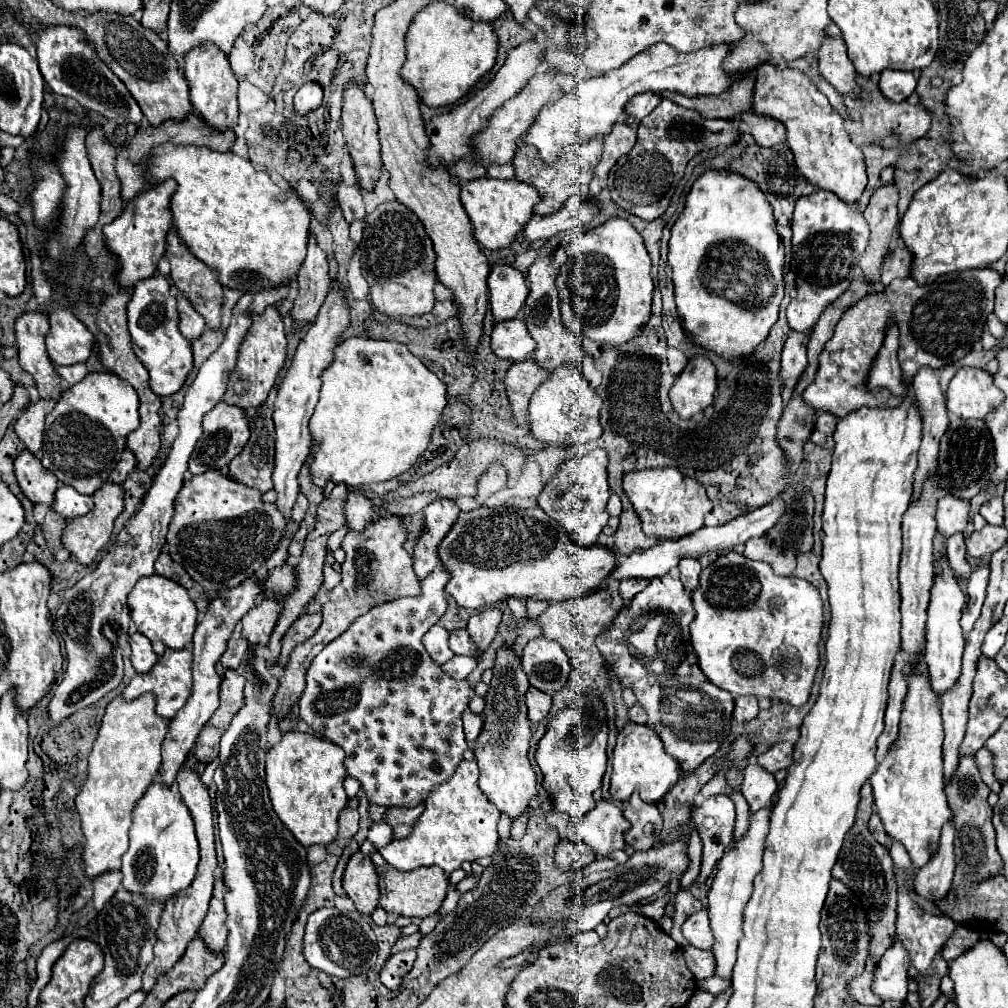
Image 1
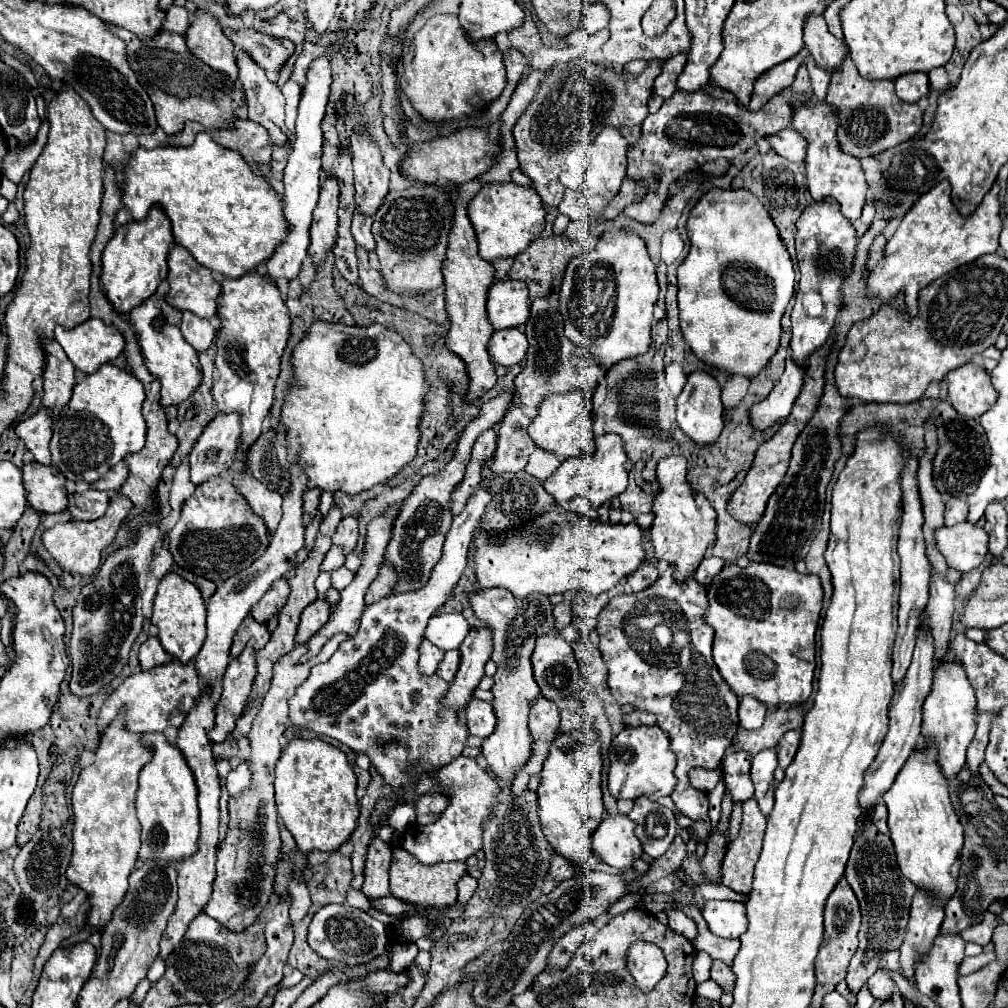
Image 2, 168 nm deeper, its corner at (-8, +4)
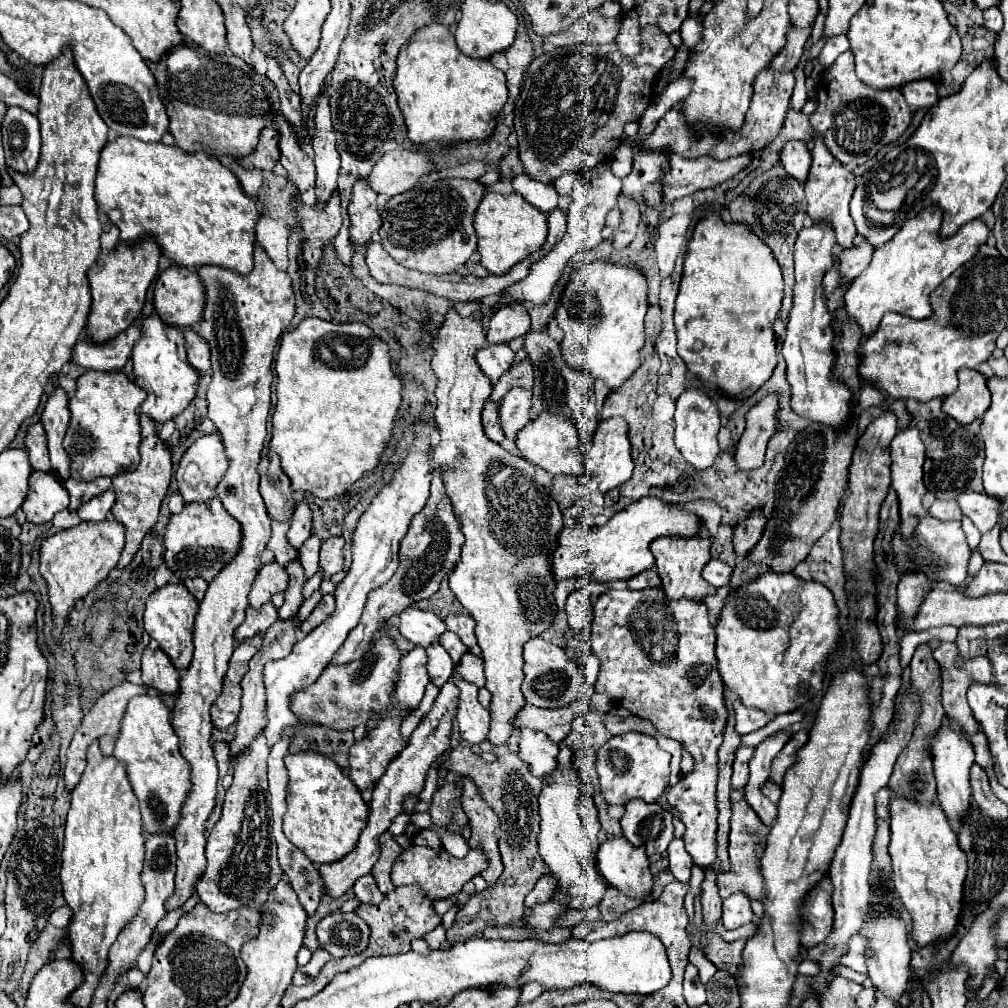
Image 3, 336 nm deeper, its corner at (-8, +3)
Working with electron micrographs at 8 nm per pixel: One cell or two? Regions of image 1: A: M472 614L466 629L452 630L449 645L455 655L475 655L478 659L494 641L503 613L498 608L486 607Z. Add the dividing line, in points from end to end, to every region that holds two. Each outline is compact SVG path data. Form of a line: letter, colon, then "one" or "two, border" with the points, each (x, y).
A: two, border (464, 629), (469, 633), (470, 638), (474, 642), (476, 647), (475, 655)

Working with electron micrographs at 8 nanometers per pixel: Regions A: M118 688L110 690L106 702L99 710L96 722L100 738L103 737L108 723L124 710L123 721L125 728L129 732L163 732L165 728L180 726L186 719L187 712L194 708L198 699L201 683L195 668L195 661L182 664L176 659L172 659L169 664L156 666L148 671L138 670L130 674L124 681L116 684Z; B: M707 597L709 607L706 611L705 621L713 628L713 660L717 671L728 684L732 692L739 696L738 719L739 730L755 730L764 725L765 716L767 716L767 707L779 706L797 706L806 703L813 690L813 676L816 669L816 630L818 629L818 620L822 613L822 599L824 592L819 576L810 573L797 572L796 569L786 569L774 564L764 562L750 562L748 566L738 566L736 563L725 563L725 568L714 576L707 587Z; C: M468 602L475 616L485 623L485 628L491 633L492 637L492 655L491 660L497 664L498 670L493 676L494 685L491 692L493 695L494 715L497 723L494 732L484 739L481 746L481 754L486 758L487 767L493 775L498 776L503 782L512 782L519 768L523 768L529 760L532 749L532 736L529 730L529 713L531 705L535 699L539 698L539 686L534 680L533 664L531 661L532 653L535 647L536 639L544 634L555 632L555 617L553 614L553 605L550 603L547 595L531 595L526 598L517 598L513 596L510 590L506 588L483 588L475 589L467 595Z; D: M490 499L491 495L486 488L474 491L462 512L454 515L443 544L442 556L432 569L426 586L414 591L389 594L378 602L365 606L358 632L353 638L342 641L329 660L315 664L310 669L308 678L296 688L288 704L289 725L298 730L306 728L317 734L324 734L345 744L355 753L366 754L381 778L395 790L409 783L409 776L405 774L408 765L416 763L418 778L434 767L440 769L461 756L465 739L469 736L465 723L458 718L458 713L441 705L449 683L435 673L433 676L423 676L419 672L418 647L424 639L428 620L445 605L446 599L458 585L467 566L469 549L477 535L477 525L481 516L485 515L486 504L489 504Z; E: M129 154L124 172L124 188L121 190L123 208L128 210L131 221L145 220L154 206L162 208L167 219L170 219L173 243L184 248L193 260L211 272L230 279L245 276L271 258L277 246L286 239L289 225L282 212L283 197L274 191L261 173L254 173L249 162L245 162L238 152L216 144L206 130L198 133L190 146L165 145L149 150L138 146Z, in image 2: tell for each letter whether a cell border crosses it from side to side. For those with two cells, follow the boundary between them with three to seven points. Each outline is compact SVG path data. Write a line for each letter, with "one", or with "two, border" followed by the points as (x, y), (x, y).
A: one
B: two, border (739, 697), (747, 694), (767, 706)
C: one
D: one
E: one

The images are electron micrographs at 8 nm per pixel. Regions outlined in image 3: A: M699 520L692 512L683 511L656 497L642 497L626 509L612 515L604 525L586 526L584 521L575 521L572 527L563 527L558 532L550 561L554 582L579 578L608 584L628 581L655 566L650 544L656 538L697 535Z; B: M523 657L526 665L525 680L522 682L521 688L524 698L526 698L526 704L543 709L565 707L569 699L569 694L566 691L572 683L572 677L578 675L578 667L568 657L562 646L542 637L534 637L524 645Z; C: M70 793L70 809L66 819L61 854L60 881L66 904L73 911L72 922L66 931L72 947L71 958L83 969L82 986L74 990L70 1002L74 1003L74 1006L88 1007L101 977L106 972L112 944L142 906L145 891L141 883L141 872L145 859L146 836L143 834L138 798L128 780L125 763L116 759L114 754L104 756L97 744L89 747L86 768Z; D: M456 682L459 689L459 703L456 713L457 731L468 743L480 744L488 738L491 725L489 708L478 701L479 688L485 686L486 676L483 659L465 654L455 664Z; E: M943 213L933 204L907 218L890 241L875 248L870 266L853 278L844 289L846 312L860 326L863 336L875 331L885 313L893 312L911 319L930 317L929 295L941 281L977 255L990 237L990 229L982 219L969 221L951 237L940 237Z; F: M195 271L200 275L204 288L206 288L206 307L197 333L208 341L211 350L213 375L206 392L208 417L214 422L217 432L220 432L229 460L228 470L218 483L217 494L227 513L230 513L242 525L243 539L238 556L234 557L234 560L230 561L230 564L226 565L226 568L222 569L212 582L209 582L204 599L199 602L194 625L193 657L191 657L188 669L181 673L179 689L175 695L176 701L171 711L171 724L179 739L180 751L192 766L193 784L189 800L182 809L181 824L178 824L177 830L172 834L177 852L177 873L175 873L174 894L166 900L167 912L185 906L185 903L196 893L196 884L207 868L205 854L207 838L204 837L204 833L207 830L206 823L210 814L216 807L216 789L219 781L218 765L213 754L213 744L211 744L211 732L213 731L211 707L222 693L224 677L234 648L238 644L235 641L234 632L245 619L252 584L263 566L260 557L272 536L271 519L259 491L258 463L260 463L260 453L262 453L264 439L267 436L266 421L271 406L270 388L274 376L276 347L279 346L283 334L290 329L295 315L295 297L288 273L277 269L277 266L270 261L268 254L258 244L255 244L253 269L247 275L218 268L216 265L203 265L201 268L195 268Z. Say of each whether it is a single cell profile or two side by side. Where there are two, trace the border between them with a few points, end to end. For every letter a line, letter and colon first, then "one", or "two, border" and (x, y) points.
A: one
B: one
C: one
D: two, border (456, 676), (459, 675), (478, 688)
E: one
F: one

